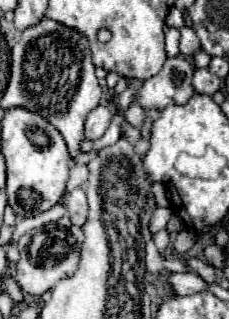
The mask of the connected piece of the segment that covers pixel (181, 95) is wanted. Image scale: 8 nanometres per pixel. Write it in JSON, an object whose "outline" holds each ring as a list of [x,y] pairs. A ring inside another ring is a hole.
{"outline":[[[172,56],[162,70],[144,80],[138,88],[136,102],[148,110],[164,110],[172,104],[186,104],[194,96],[194,66],[184,56]]]}

